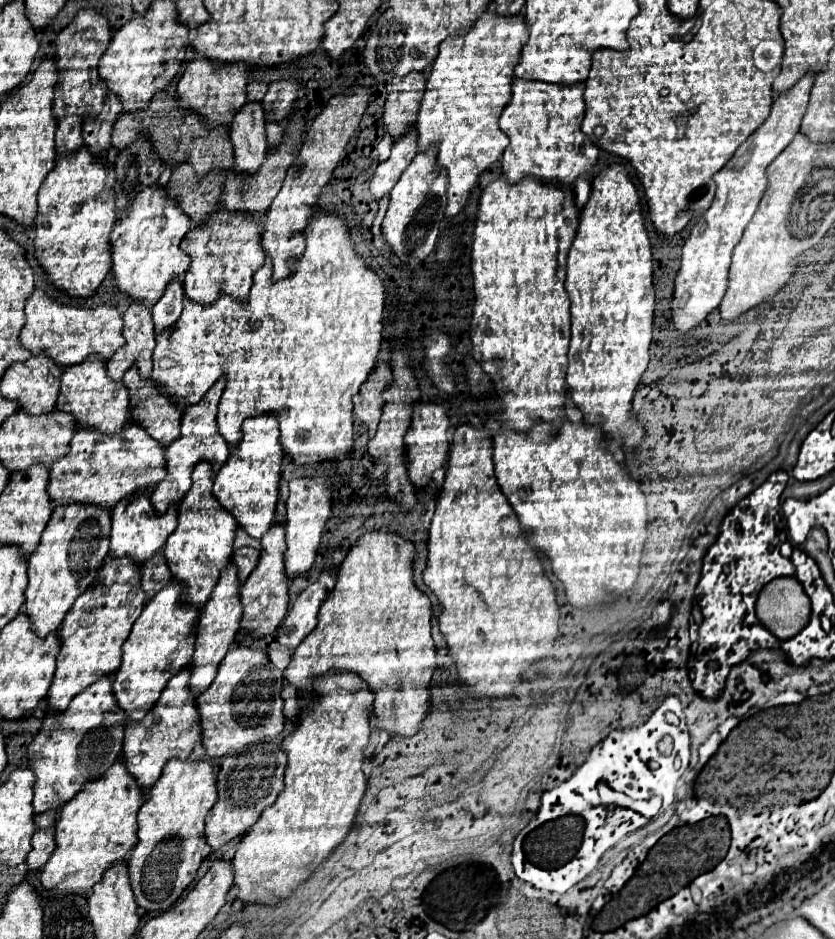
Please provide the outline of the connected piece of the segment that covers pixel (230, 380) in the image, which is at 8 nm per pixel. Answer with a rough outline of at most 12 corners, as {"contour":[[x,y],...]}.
{"contour":[[315,213],[291,277],[185,299],[149,379],[219,377],[219,433],[277,413],[293,463],[351,477],[383,281]]}

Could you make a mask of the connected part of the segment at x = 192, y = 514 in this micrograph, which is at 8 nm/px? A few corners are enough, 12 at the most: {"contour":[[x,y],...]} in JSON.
{"contour":[[193,471],[163,549],[183,603],[201,609],[231,563],[237,521]]}

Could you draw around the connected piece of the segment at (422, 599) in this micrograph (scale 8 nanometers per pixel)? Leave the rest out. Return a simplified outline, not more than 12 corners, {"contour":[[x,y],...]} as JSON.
{"contour":[[363,535],[285,681],[351,671],[411,737],[437,667],[413,543]]}

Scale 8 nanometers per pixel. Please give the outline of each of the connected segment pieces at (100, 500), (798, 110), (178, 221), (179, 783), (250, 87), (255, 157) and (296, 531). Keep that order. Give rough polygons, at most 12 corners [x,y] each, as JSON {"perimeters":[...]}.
{"perimeters":[[[139,425],[77,429],[49,471],[55,505],[113,511],[155,489],[165,447]],[[813,77],[713,177],[717,195],[683,245],[671,319],[695,329],[727,291],[731,255],[767,167],[801,129]],[[143,189],[111,233],[113,277],[153,307],[185,275],[191,221]],[[171,759],[139,809],[135,903],[163,913],[209,855],[207,761]],[[255,80],[248,83],[248,102],[262,101],[268,86]],[[261,103],[235,115],[231,143],[237,175],[257,173],[267,155]],[[291,479],[285,575],[305,575],[331,517],[327,479]]]}

